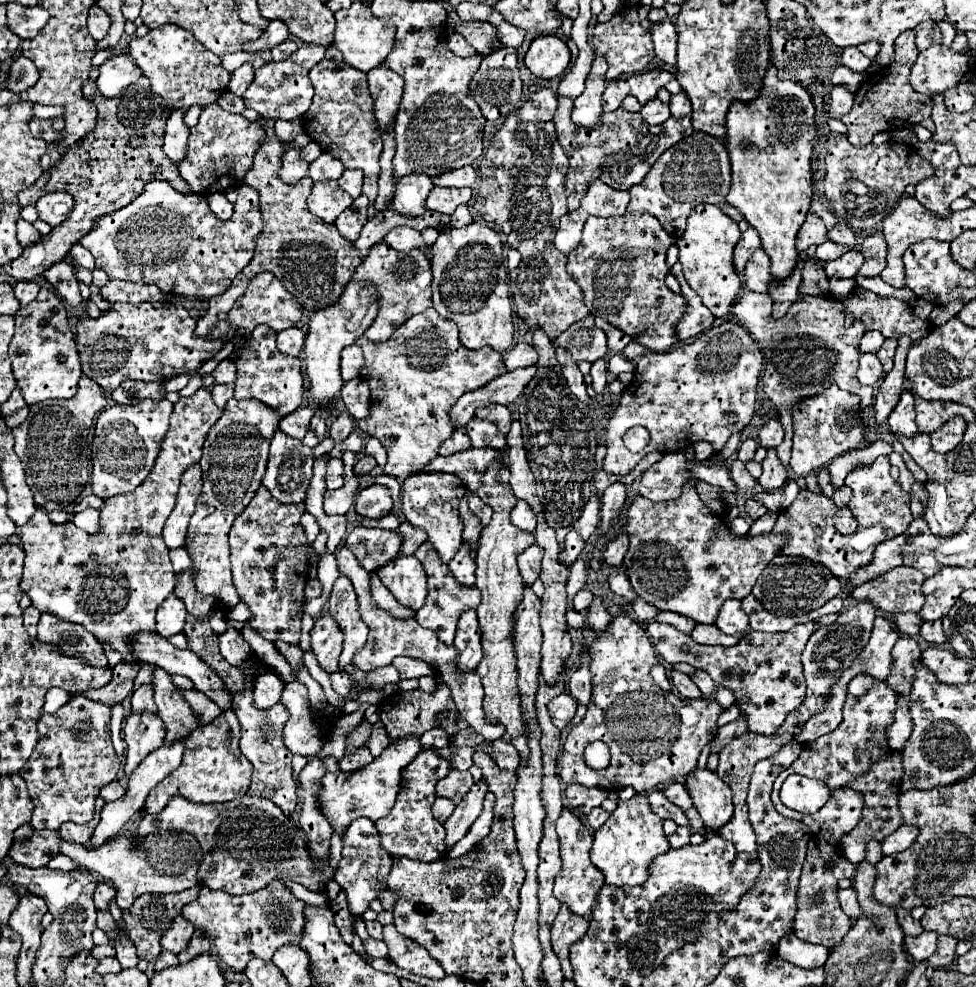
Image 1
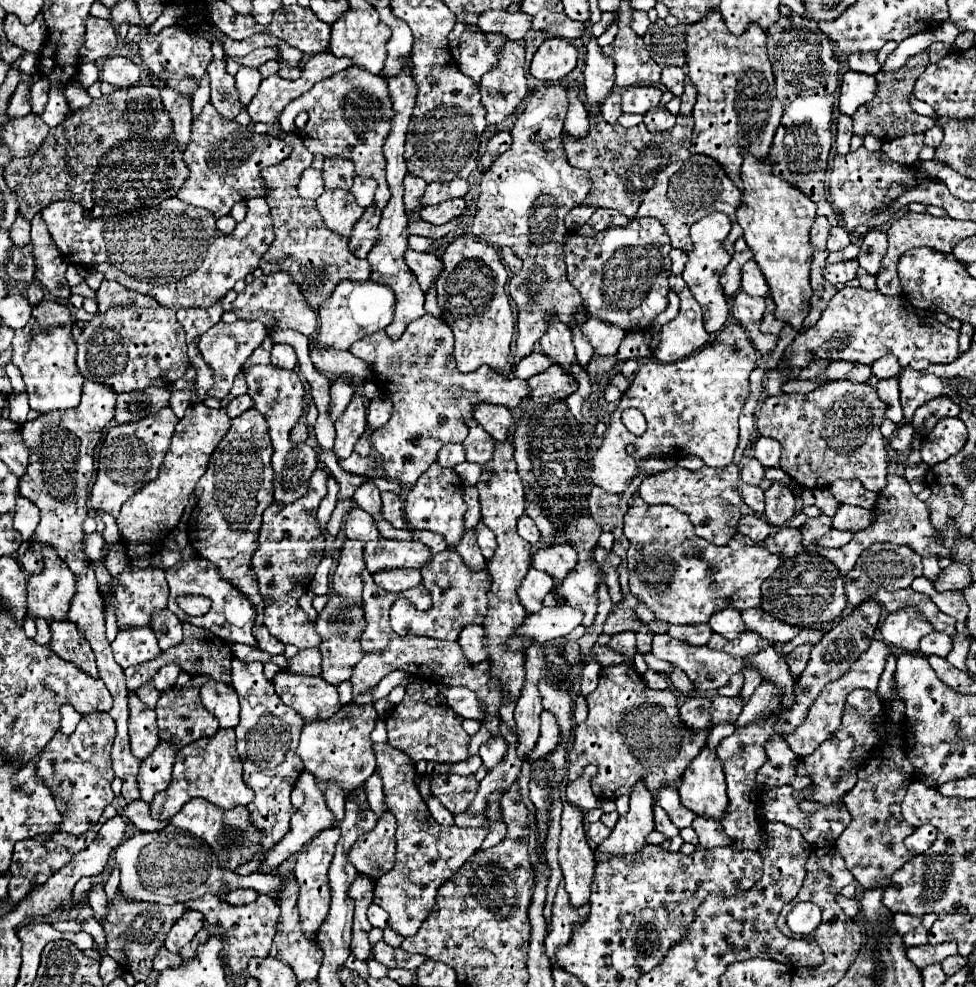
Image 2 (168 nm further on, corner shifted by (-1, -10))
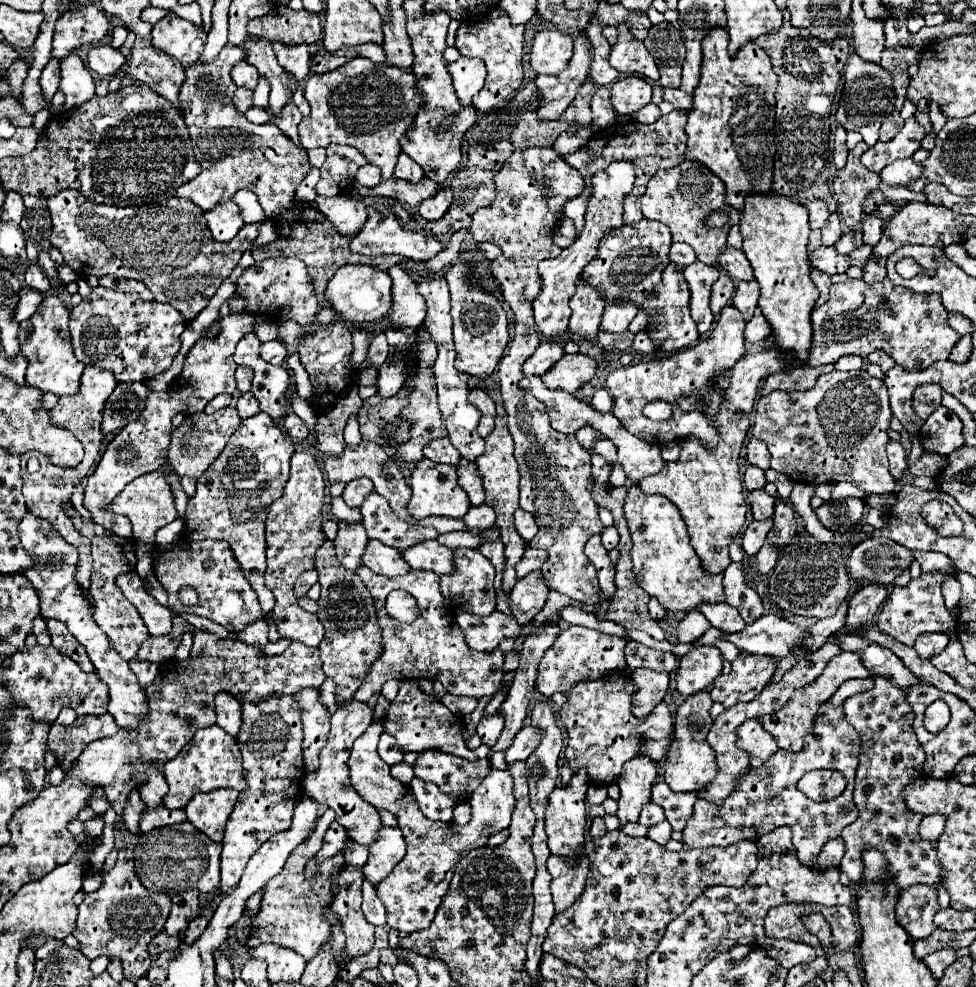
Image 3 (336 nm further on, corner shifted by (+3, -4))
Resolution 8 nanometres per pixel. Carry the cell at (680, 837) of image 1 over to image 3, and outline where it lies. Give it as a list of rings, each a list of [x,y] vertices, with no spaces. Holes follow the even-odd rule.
[[[665,820],[665,822],[657,824],[657,826],[651,826],[647,836],[649,836],[651,840],[655,840],[657,844],[665,846],[665,844],[671,840],[671,832],[673,832],[673,830],[671,830],[671,826],[669,826],[669,824],[667,824],[667,820]]]

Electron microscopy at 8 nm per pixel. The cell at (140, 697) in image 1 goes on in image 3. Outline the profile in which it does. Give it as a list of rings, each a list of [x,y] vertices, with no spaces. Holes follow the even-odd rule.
[[[135,658],[129,662],[129,666],[131,666],[131,670],[135,672],[135,676],[137,676],[137,680],[139,680],[139,686],[141,688],[147,688],[153,680],[155,680],[155,676],[157,676],[157,664],[147,664],[147,662],[137,662]]]

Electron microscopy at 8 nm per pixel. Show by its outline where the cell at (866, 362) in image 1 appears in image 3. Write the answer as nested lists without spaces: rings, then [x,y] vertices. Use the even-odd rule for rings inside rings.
[[[843,356],[835,362],[837,370],[861,370],[863,358],[861,356]]]

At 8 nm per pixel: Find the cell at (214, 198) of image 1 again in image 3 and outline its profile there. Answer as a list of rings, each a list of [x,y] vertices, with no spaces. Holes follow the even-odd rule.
[[[229,200],[223,204],[217,204],[211,212],[205,212],[205,220],[209,224],[209,230],[215,240],[227,242],[231,240],[239,228],[245,224],[239,216],[239,208]]]

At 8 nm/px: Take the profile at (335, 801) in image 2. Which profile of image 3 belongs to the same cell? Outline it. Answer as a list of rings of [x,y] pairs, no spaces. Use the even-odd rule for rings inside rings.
[[[327,808],[323,812],[323,816],[317,820],[313,834],[307,840],[303,840],[295,848],[295,852],[291,852],[283,870],[267,882],[263,902],[261,902],[263,908],[253,918],[253,924],[255,924],[255,928],[259,928],[259,932],[255,932],[255,936],[251,936],[251,940],[247,940],[247,946],[257,946],[261,942],[273,942],[273,944],[279,944],[283,948],[289,948],[289,950],[301,954],[305,960],[311,960],[317,956],[317,952],[329,940],[331,928],[327,928],[327,920],[323,920],[323,916],[321,916],[321,908],[323,908],[323,904],[327,904],[327,872],[331,872],[331,868],[339,868],[339,864],[345,864],[345,860],[341,854],[335,854],[331,860],[325,860],[323,868],[319,868],[319,876],[315,876],[315,880],[307,880],[303,876],[303,864],[307,864],[307,860],[311,856],[315,856],[315,852],[321,848],[325,830],[329,828],[331,822],[335,822],[335,810]]]

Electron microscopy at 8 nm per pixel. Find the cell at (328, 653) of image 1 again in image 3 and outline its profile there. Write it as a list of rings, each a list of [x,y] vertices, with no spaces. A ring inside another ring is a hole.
[[[325,540],[325,544],[319,548],[315,556],[315,568],[319,572],[319,584],[321,584],[317,616],[325,626],[325,638],[319,644],[323,672],[327,678],[335,680],[339,688],[339,696],[341,696],[339,704],[341,704],[343,700],[353,698],[353,692],[363,682],[369,664],[381,652],[379,624],[367,588],[363,586],[363,582],[355,572],[347,572],[345,568],[341,568],[341,564],[335,558],[333,542]]]

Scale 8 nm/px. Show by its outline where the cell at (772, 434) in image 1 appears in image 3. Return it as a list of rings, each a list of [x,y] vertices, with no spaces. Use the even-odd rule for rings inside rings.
[[[751,438],[749,444],[747,444],[747,460],[755,466],[759,466],[761,470],[767,470],[769,468],[769,460],[771,460],[771,454],[765,446],[763,440],[757,440],[757,438]]]

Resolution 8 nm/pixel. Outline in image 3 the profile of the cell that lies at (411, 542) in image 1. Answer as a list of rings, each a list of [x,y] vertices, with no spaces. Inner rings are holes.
[[[459,530],[459,532],[445,532],[445,534],[439,534],[437,536],[437,542],[439,544],[443,544],[443,546],[447,546],[447,548],[479,548],[483,542],[479,540],[479,538],[475,538],[475,536],[469,536],[469,532],[463,532],[463,530]]]

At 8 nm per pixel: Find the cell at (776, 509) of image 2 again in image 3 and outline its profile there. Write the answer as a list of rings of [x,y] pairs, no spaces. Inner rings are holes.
[[[775,496],[775,514],[773,514],[773,528],[767,534],[767,540],[773,544],[791,544],[793,536],[797,534],[797,522],[793,508],[779,496]]]

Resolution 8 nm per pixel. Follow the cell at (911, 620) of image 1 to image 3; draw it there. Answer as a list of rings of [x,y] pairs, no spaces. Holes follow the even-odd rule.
[[[929,572],[921,574],[919,578],[911,580],[905,588],[895,586],[889,600],[877,614],[877,628],[889,636],[893,636],[897,642],[913,646],[917,636],[923,632],[945,632],[953,624],[953,618],[949,616],[949,610],[943,604],[943,594],[941,594],[941,582],[943,582],[941,572]]]

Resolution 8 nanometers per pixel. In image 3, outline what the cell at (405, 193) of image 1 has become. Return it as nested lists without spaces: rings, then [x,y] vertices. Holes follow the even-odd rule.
[[[399,154],[399,162],[395,166],[395,178],[397,180],[405,180],[405,182],[419,182],[423,180],[423,170],[417,162],[413,162],[407,154]]]

